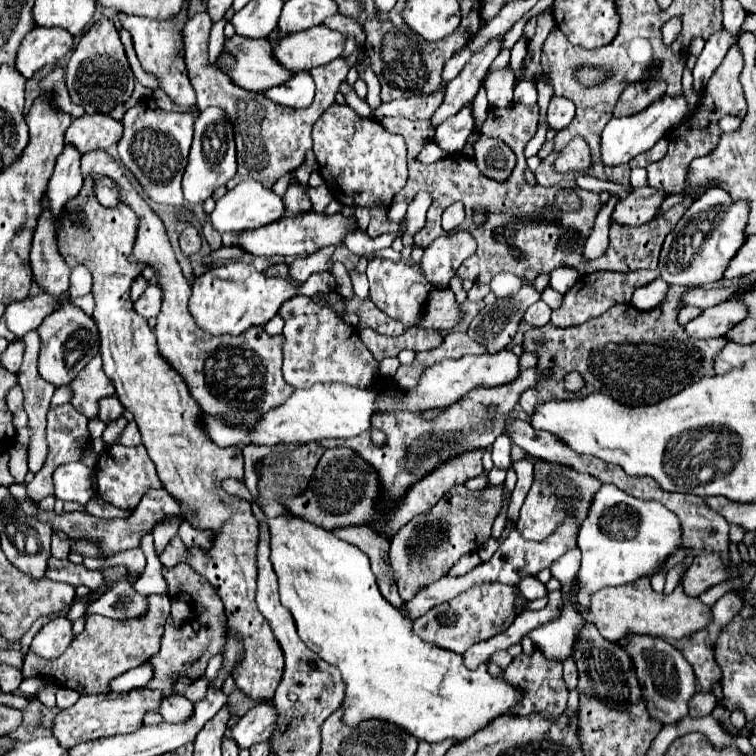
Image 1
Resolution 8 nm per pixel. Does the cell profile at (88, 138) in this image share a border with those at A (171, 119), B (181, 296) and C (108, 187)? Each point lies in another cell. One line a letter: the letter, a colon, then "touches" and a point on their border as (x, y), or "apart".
A: touches (122, 132)
B: touches (94, 149)
C: apart

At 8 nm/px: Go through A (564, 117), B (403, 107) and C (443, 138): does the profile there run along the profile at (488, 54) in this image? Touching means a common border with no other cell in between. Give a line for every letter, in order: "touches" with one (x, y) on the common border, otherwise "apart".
A: apart
B: touches (440, 103)
C: touches (455, 114)

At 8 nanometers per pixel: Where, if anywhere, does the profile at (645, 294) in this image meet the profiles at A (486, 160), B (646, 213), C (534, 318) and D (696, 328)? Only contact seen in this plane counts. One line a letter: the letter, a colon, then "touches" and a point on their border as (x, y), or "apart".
A: apart
B: apart
C: apart
D: apart

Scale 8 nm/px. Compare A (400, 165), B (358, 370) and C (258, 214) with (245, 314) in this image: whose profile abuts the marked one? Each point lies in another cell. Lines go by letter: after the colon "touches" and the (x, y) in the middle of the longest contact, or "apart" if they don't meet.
A: apart
B: touches (290, 298)
C: apart

